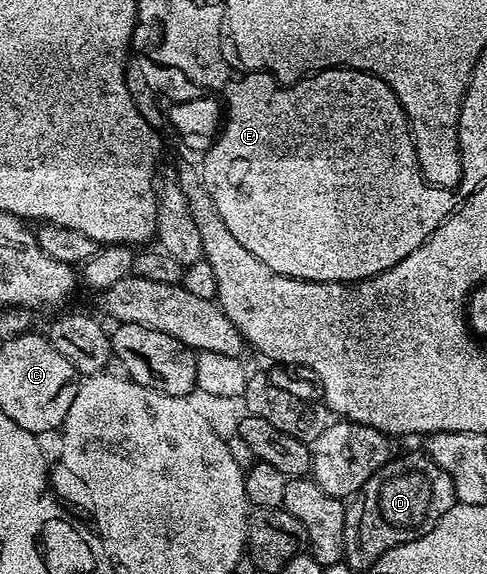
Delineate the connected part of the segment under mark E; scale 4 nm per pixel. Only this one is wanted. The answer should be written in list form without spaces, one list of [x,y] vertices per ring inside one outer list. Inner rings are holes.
[[[324,68],[321,72],[313,72],[291,86],[283,86],[278,80],[260,86],[260,71],[249,71],[234,78],[234,92],[230,96],[230,107],[222,120],[222,127],[216,141],[203,153],[204,165],[198,171],[210,198],[214,198],[214,207],[222,214],[222,222],[226,222],[226,230],[238,238],[258,262],[270,266],[274,274],[289,276],[295,280],[309,280],[323,284],[351,284],[357,280],[369,280],[394,267],[406,254],[418,250],[428,235],[454,211],[454,204],[446,200],[445,191],[435,188],[424,178],[417,164],[416,144],[412,141],[412,128],[408,124],[408,116],[402,110],[398,98],[382,82],[380,76],[372,76],[368,72],[359,72],[357,68]]]

